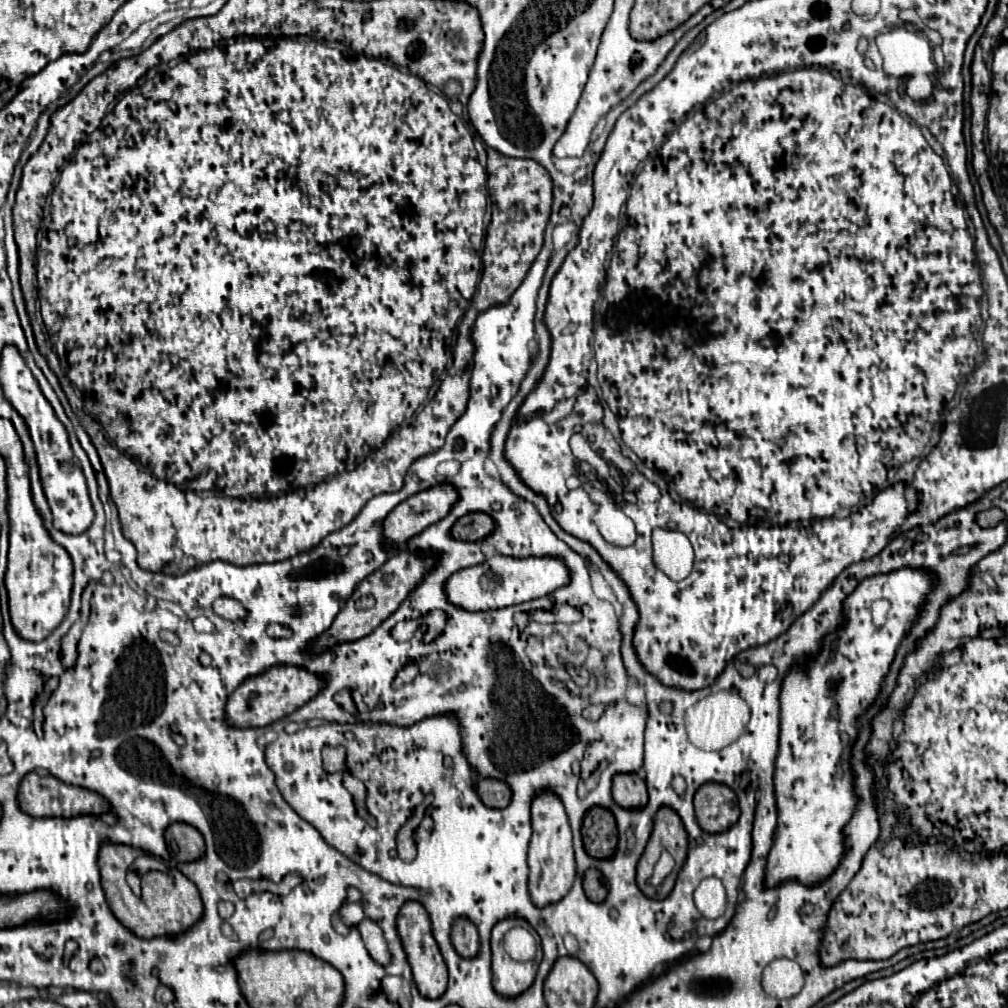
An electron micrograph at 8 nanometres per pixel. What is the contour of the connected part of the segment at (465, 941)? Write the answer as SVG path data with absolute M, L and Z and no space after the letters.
M456 918L452 924L452 944L456 952L464 958L472 958L478 954L480 940L478 930L468 918Z

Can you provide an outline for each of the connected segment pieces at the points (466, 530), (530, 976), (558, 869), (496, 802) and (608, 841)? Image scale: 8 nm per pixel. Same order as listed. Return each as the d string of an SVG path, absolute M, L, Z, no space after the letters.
M470 512L456 520L456 524L452 526L452 538L464 540L464 542L474 542L474 540L486 538L492 530L494 530L494 522L488 514Z
M504 918L500 920L494 930L492 930L492 972L494 972L494 988L502 996L518 996L524 992L536 976L538 970L538 960L528 960L528 962L518 962L512 960L506 950L504 950L504 934L514 928L514 926L524 926L526 930L534 932L532 926L524 918Z
M550 790L538 792L532 800L532 840L528 850L528 866L530 866L530 880L528 880L530 896L532 902L540 908L564 898L576 878L572 832L568 826L568 816L560 798Z
M480 778L476 782L476 794L490 808L506 808L512 796L508 784L500 780L492 780L492 778Z
M594 806L586 812L582 824L584 848L594 858L610 858L618 844L616 818L608 808Z

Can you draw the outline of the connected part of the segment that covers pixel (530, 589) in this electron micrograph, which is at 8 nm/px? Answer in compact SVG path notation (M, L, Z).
M492 556L482 564L462 568L454 572L444 586L446 598L450 604L464 608L468 612L476 610L494 610L526 600L534 600L554 592L556 588L568 582L568 568L558 558L510 558L510 556Z

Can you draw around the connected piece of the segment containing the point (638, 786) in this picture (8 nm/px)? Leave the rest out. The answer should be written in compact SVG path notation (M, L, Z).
M616 774L612 796L614 802L622 808L640 808L648 802L646 784L638 774Z

